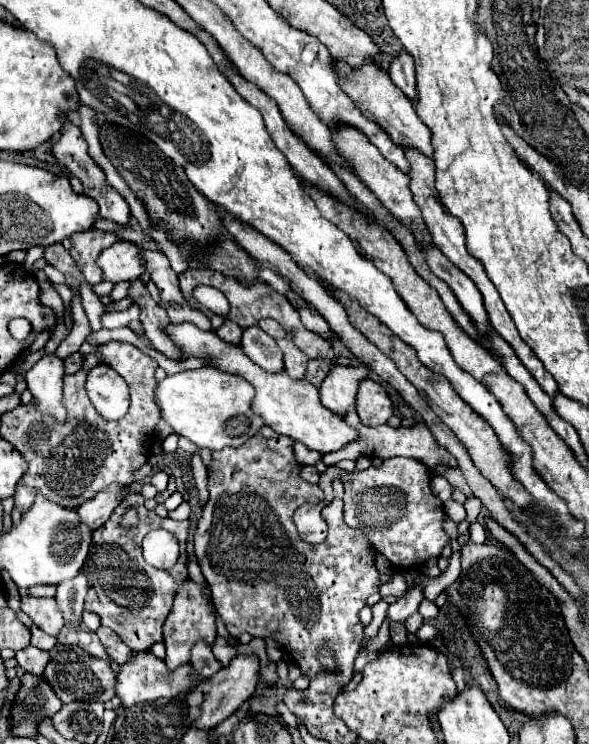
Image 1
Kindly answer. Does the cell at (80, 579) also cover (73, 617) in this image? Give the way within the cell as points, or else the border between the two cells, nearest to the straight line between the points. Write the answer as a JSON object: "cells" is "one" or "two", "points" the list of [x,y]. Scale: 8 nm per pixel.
{"cells":"one","points":[[76,617]]}

